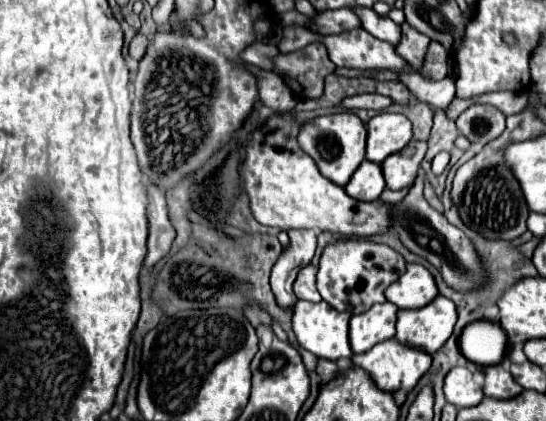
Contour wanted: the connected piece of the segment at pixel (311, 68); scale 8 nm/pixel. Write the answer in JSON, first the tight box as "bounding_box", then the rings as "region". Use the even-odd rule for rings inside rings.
{"bounding_box":[272,41,336,99],"region":[[[320,41],[286,55],[278,53],[272,57],[272,63],[272,71],[284,79],[298,99],[320,99],[324,93],[324,77],[336,69]]]}

